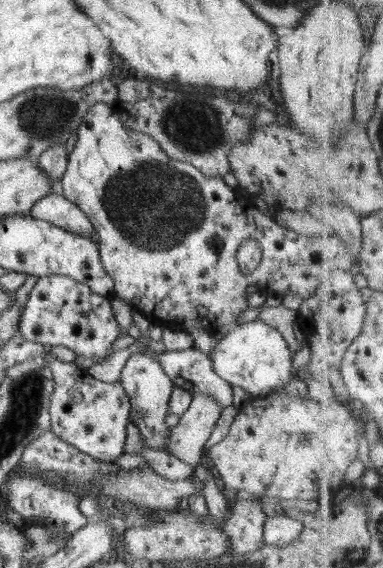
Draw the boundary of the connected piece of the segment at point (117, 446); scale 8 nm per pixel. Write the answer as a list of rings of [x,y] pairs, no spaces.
[[[51,352],[47,355],[55,389],[50,399],[50,422],[53,433],[64,442],[88,453],[98,461],[117,461],[124,455],[130,401],[121,381],[102,382],[90,377],[74,362],[62,362]]]

